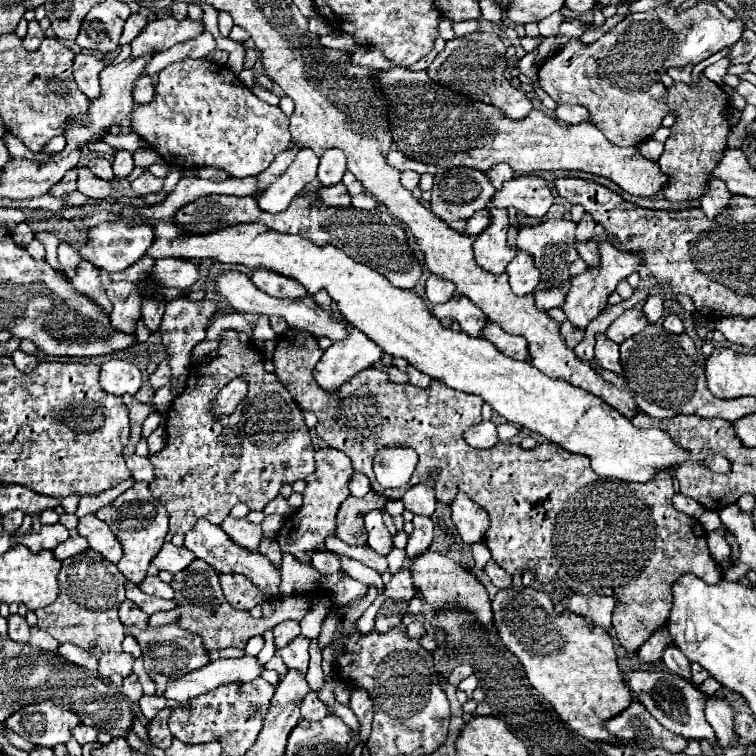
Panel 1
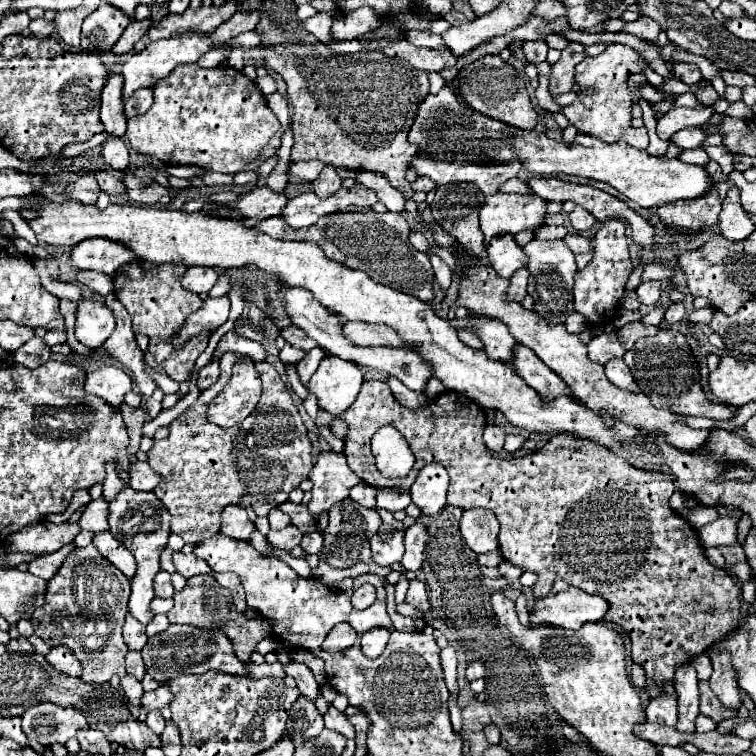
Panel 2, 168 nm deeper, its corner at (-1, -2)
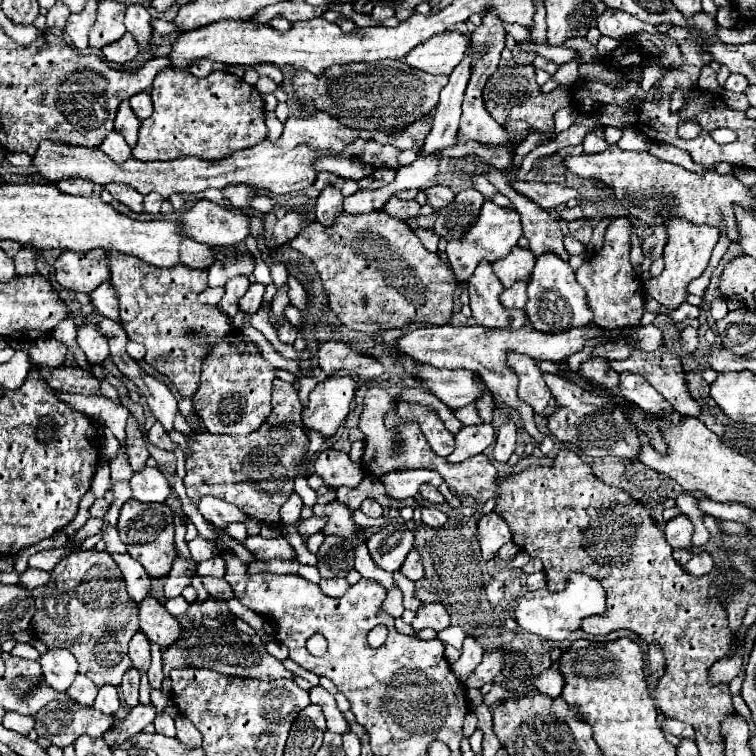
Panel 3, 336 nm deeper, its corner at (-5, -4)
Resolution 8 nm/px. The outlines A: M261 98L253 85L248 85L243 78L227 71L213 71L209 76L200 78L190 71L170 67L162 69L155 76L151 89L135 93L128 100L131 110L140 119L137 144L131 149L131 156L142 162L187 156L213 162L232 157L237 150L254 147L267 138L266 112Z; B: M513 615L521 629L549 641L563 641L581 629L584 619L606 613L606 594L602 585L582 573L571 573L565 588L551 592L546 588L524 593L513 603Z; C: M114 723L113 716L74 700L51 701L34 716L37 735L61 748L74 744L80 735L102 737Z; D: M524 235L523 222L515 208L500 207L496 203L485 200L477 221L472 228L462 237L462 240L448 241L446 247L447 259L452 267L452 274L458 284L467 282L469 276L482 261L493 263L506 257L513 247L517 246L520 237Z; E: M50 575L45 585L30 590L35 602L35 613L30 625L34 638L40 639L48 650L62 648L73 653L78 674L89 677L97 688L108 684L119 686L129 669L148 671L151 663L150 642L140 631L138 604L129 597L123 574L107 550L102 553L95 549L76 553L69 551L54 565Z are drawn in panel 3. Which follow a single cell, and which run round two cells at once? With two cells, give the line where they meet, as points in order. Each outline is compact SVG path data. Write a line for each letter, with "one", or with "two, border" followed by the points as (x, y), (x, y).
A: two, border (149, 90), (152, 112), (140, 121)
B: one
C: one
D: one
E: two, border (139, 630), (131, 637), (127, 644), (127, 654), (133, 667)

